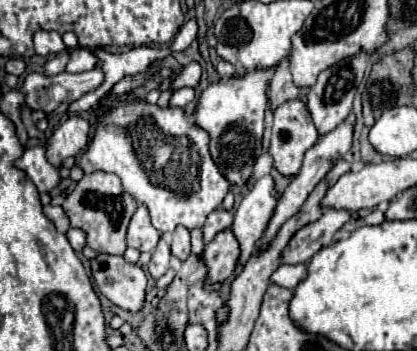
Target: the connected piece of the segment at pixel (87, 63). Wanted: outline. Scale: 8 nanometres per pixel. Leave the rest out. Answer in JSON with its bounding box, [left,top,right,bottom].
[65,47,97,73]

